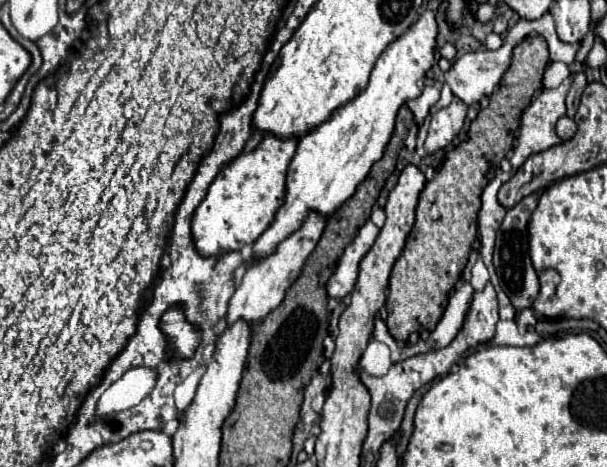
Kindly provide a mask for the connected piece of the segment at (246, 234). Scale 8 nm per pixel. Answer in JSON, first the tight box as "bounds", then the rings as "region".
{"bounds":[192,134,296,256],"region":[[[264,134],[256,148],[242,150],[232,162],[228,162],[210,184],[206,198],[194,210],[192,236],[196,250],[202,256],[230,252],[260,238],[260,234],[272,224],[276,210],[284,204],[284,178],[294,152],[296,138]]]}

